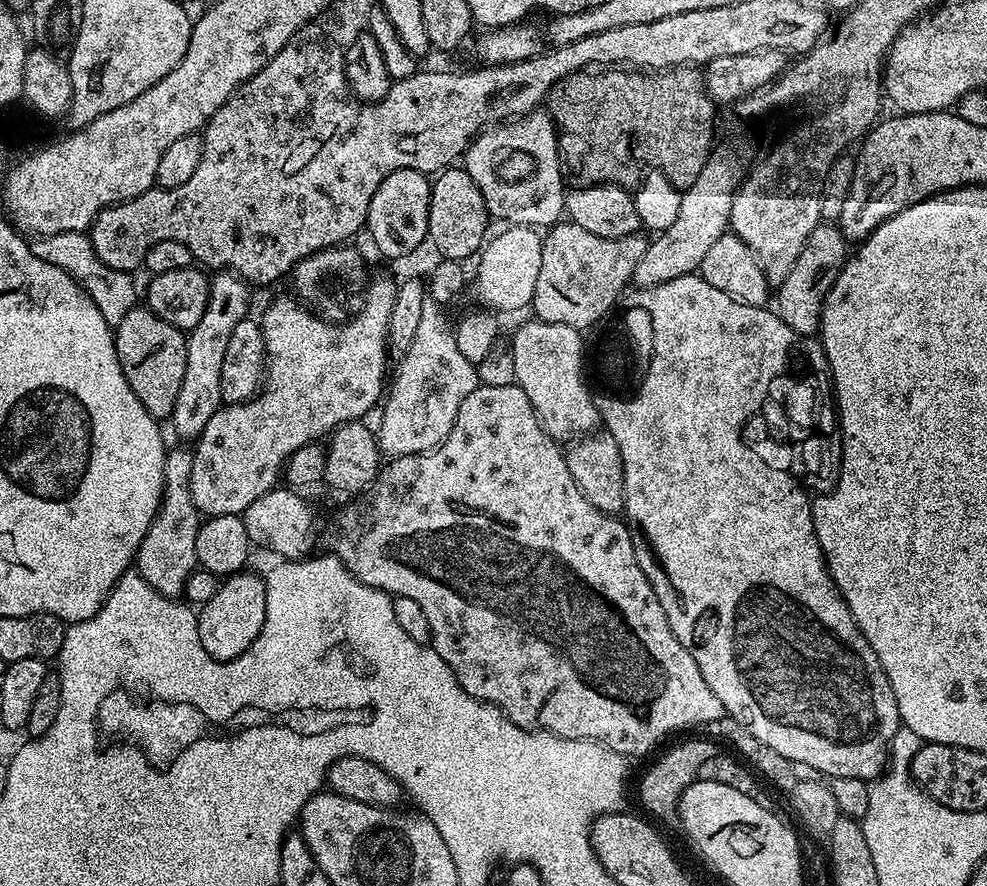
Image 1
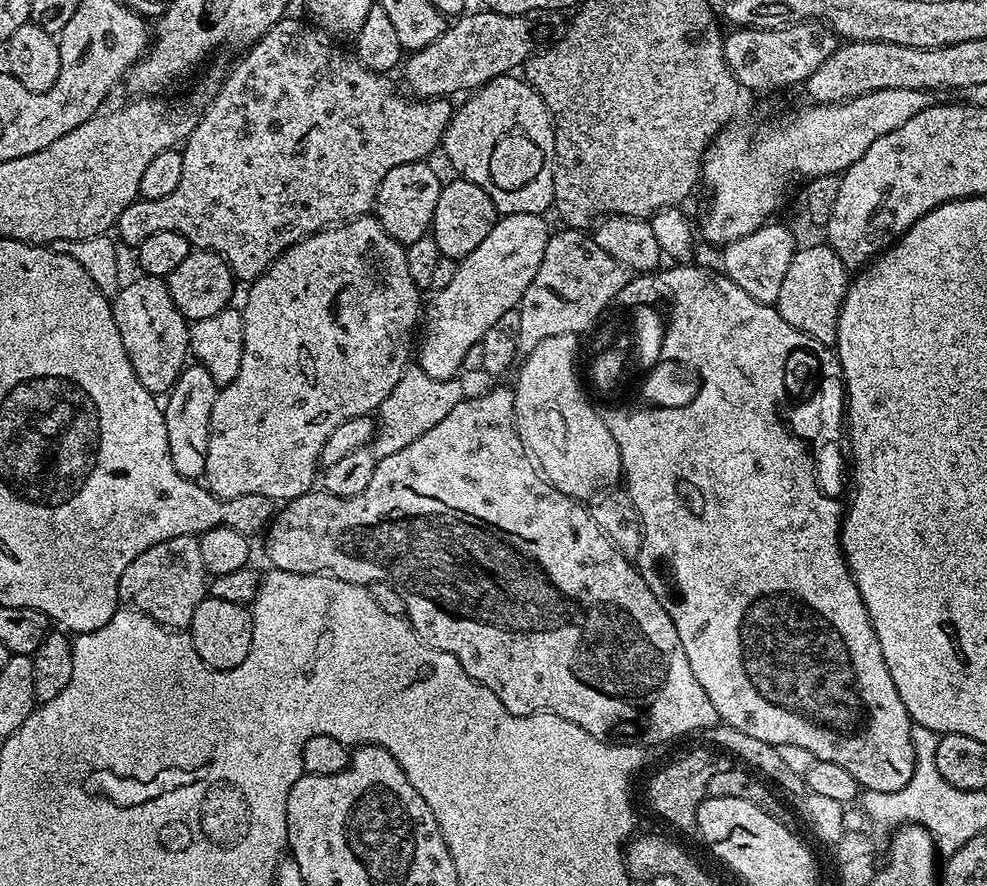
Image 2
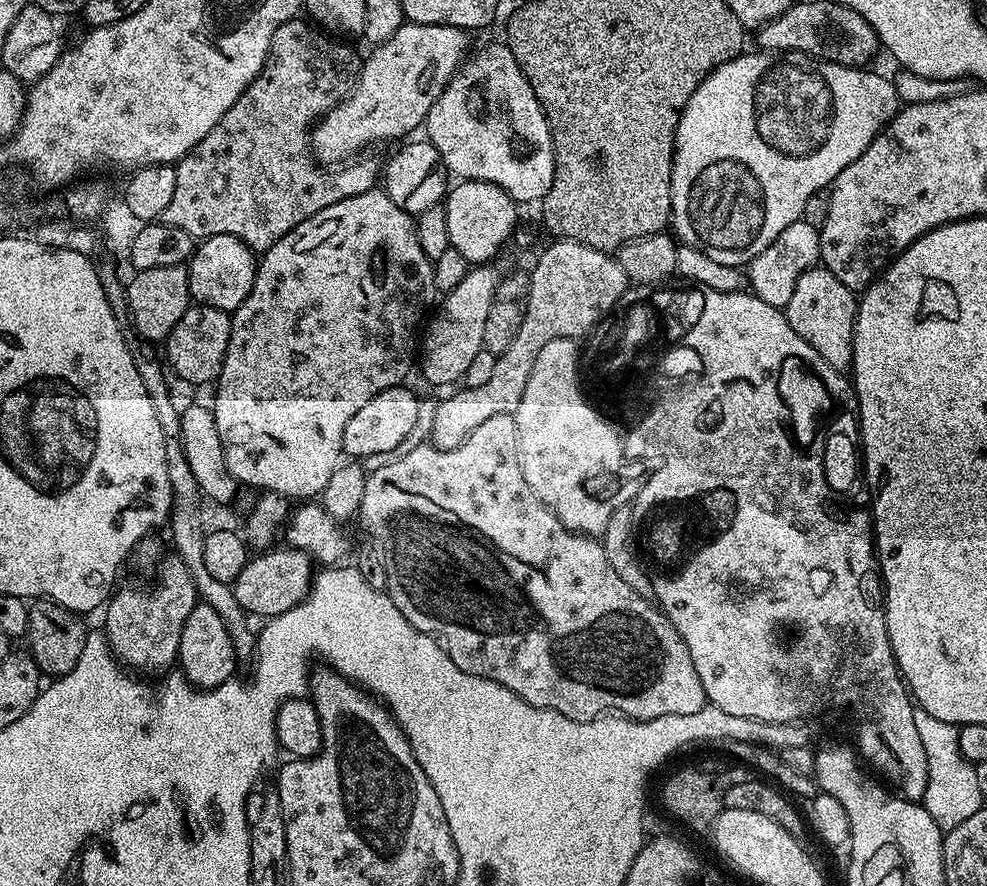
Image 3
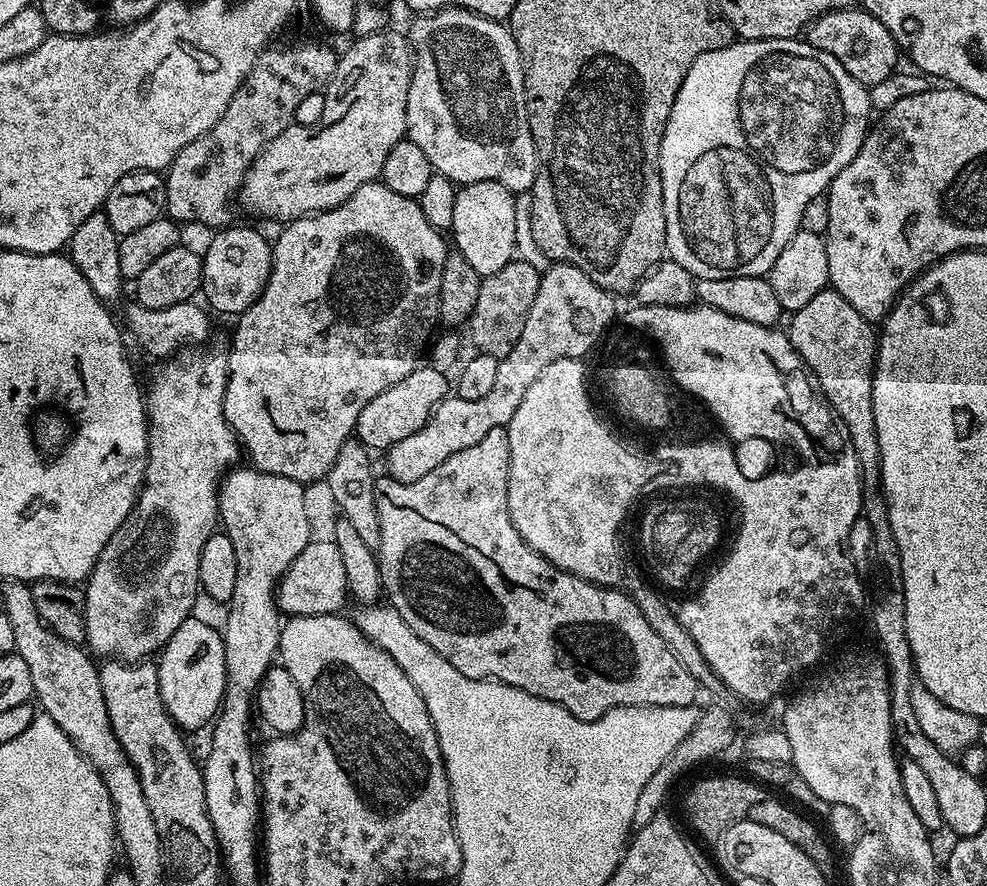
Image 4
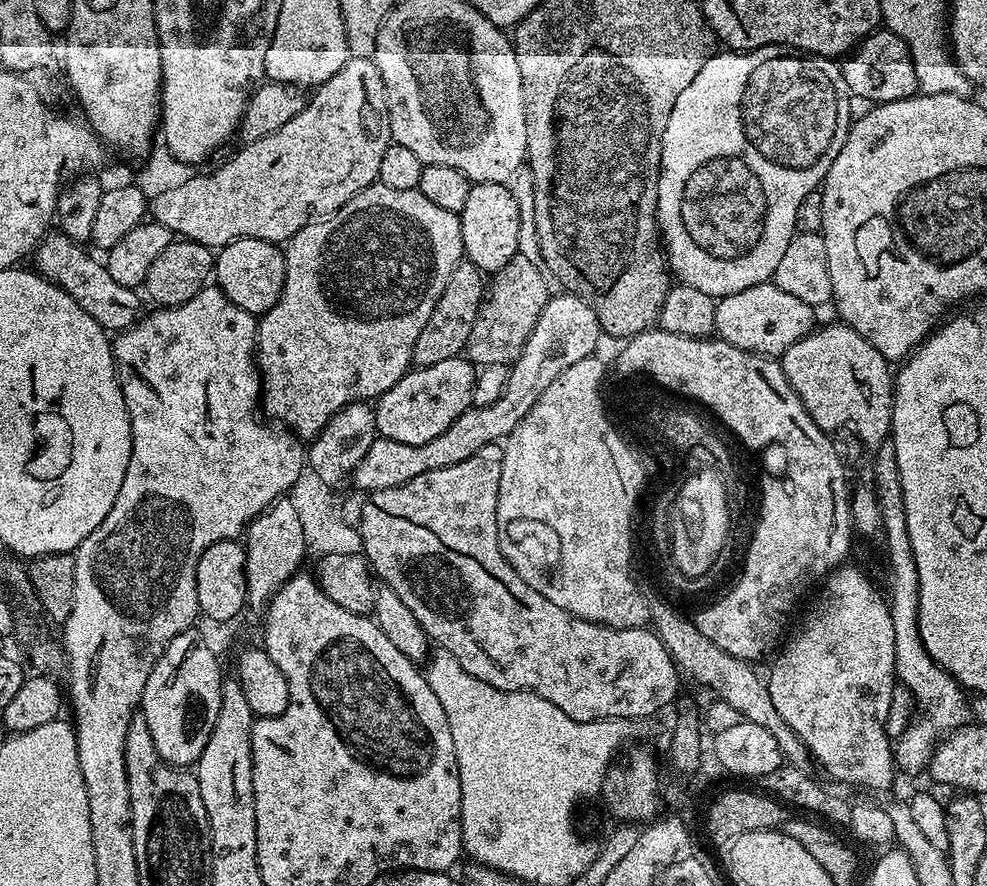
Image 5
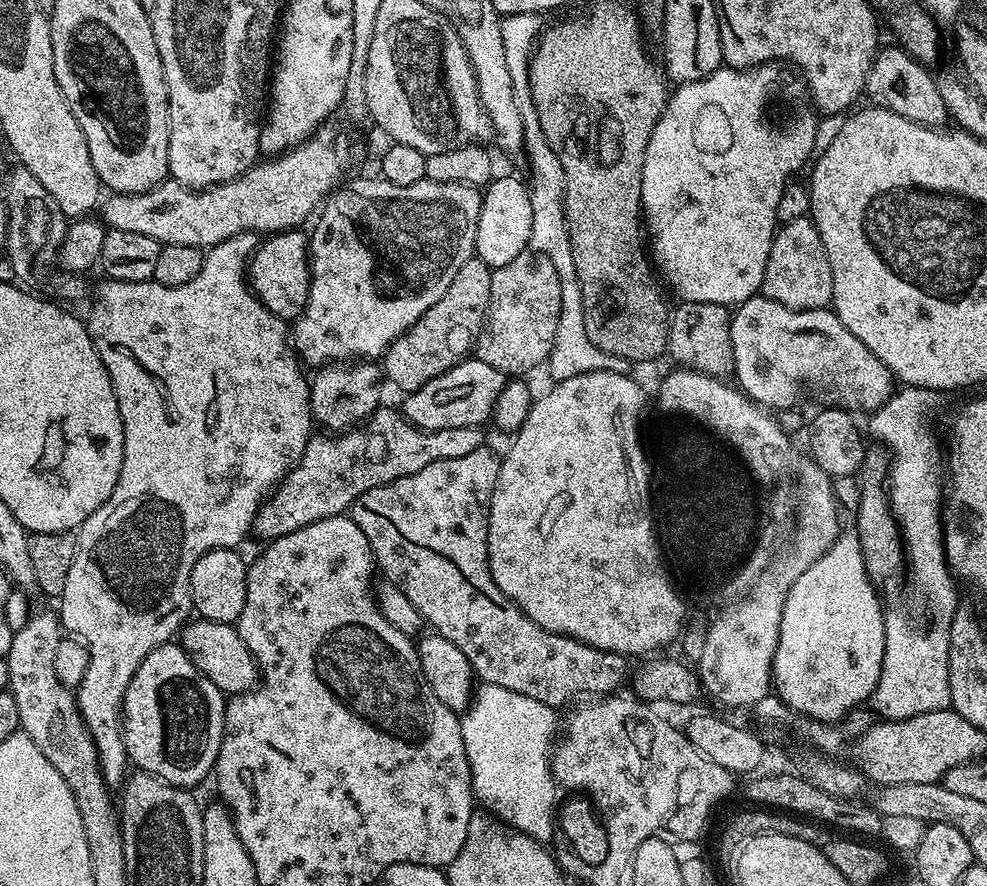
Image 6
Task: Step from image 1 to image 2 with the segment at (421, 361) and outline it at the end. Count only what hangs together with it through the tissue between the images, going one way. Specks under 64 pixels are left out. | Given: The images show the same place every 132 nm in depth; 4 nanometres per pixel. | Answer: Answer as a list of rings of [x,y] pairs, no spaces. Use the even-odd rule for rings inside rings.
[[[410,366],[398,378],[398,386],[389,396],[382,401],[378,409],[378,429],[375,431],[374,439],[370,445],[377,460],[386,458],[390,454],[398,454],[405,446],[410,446],[414,438],[422,438],[426,430],[438,426],[458,402],[465,399],[466,392],[460,389],[460,380],[438,381],[430,378],[419,366]],[[380,416],[380,420],[379,420]]]

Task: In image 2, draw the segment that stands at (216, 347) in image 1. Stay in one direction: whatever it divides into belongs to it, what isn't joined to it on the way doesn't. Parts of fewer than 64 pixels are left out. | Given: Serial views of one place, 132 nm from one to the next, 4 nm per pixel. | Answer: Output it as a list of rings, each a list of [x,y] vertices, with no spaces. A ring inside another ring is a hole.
[[[195,362],[189,363],[176,379],[176,385],[167,393],[163,401],[164,421],[166,422],[166,442],[170,442],[170,462],[174,462],[174,470],[189,478],[200,478],[204,474],[204,455],[210,434],[210,410],[214,410],[214,398],[218,389],[214,378],[210,378],[210,370]]]

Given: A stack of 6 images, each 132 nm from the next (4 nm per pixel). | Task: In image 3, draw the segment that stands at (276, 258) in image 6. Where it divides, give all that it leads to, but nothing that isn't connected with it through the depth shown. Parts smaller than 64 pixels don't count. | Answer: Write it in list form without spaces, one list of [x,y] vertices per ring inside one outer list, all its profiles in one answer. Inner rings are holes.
[[[218,234],[203,237],[195,245],[192,258],[186,264],[192,300],[197,304],[214,306],[229,314],[235,312],[254,286],[257,263],[257,253],[243,244],[237,236]]]

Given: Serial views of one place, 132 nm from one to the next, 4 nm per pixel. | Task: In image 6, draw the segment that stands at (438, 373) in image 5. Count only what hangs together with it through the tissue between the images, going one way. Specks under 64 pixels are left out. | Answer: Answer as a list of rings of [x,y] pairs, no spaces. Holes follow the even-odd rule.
[[[469,358],[446,370],[438,378],[432,378],[426,382],[426,386],[407,393],[403,397],[402,411],[404,417],[423,432],[450,430],[454,426],[480,428],[491,421],[505,383],[504,373],[494,370],[494,366],[486,366],[486,362]]]

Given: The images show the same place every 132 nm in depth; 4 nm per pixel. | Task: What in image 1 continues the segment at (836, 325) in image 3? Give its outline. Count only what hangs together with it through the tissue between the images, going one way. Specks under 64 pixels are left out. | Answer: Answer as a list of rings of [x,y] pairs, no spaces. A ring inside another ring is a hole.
[[[822,222],[806,238],[806,246],[802,246],[802,254],[798,254],[798,262],[794,262],[794,270],[786,274],[786,282],[778,285],[774,304],[778,314],[790,326],[792,332],[803,336],[815,337],[820,330],[820,315],[824,309],[824,300],[828,291],[834,286],[844,262],[850,252],[849,241],[845,240],[839,227],[832,222]],[[780,307],[780,308],[779,308]]]

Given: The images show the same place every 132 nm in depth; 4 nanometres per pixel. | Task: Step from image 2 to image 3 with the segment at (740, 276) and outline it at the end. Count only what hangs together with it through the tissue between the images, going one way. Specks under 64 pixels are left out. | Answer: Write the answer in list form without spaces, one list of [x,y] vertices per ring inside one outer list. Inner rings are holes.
[[[803,218],[798,219],[747,264],[747,287],[753,296],[762,298],[762,302],[770,302],[770,306],[783,310],[794,294],[794,286],[798,286],[798,278],[802,278],[806,270],[817,267],[819,260],[820,229],[810,226]]]

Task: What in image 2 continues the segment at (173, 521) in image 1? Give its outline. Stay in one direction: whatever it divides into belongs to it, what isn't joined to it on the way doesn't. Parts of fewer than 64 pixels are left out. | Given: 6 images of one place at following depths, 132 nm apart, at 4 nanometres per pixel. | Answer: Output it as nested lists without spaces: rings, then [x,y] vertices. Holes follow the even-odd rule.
[[[183,536],[158,542],[158,546],[150,546],[150,550],[138,554],[122,574],[120,594],[124,598],[129,596],[131,607],[145,612],[158,623],[187,630],[194,618],[194,610],[198,610],[204,597],[209,595],[209,581],[199,539]]]

